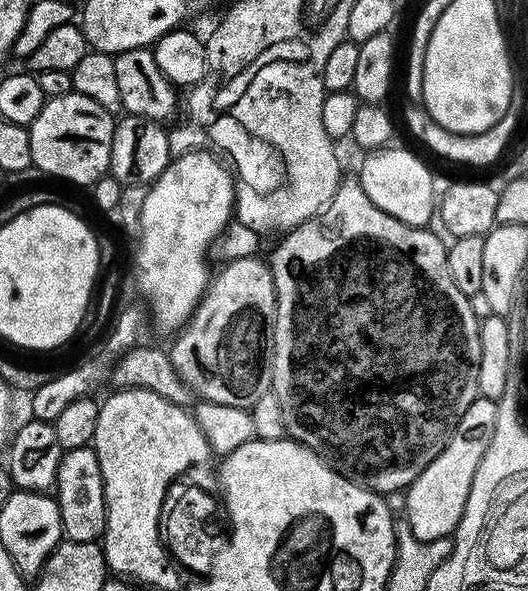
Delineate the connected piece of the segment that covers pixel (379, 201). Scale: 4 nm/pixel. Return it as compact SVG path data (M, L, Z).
M384 146L368 151L364 155L367 157L359 168L357 179L365 194L369 194L369 202L373 202L373 206L377 206L385 214L409 226L427 228L437 212L436 205L433 203L436 192L431 185L431 172L413 153L395 147Z

